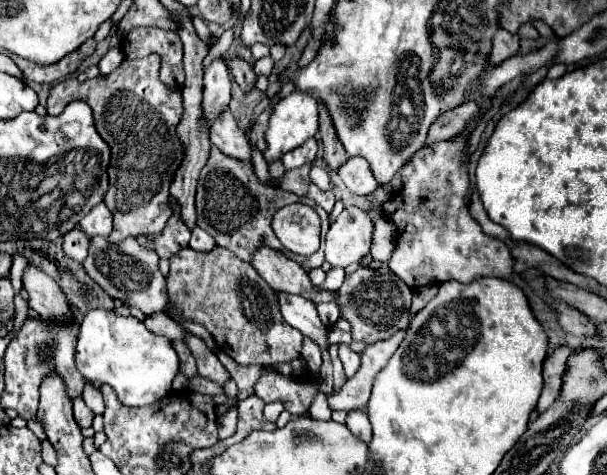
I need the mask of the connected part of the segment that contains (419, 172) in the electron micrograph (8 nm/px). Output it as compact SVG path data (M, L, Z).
M456 135L448 141L438 141L430 147L422 147L402 169L402 189L392 193L382 205L382 213L396 227L396 249L388 261L388 267L410 289L424 285L460 281L470 283L478 277L504 277L514 275L512 253L502 239L488 237L478 221L470 215L466 197L470 195L470 135Z

